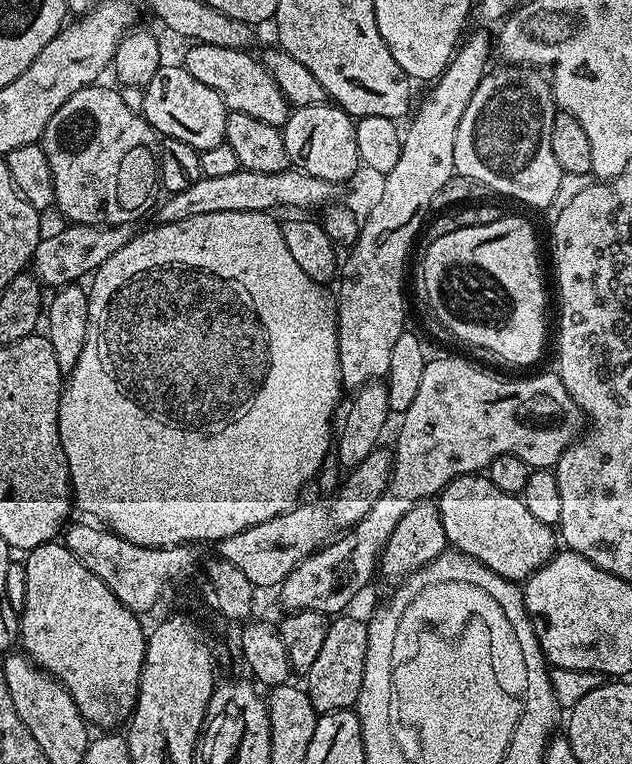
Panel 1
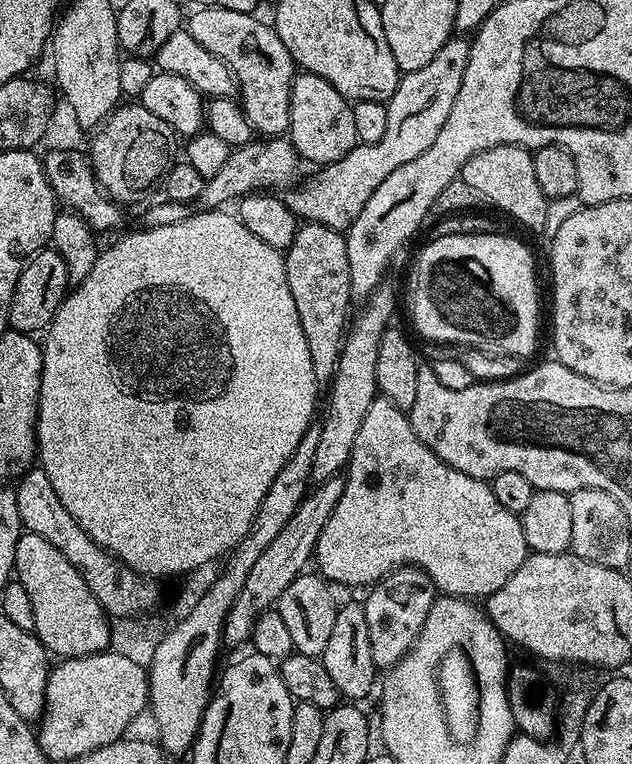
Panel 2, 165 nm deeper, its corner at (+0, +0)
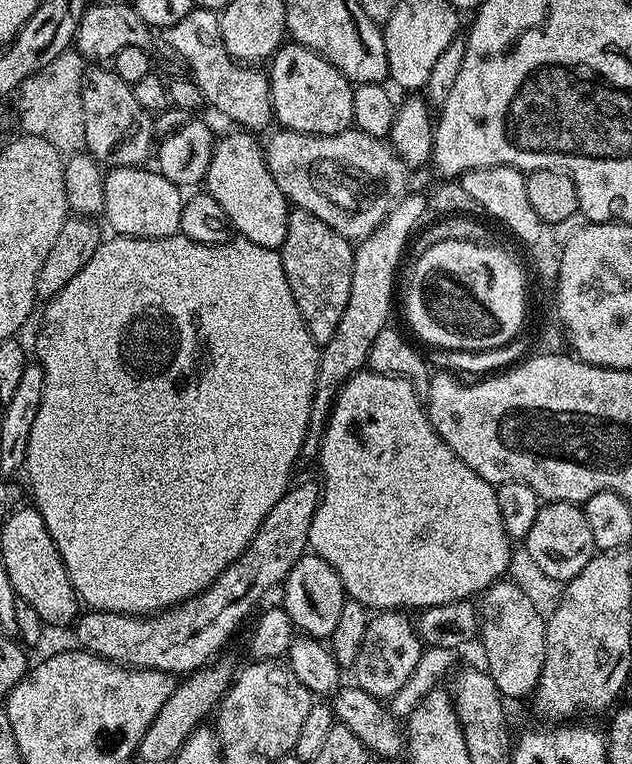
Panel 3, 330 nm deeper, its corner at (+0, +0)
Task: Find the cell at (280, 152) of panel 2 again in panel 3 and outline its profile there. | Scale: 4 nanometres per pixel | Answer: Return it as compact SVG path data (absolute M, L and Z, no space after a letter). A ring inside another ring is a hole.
M355 126L329 136L311 136L305 132L276 130L269 138L268 144L266 140L264 149L270 174L274 174L274 182L278 182L278 190L282 190L289 205L314 214L314 218L322 218L326 226L342 234L349 242L365 240L390 214L392 207L410 192L408 188L410 169L404 163L404 159L393 150L391 143L379 136L360 132Z

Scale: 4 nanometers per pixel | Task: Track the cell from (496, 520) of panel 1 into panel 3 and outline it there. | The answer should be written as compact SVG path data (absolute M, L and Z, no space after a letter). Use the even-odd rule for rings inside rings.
M361 370L353 374L340 387L336 401L332 403L332 413L324 436L320 439L319 464L321 476L319 479L322 481L320 505L310 522L308 546L315 555L330 562L330 566L334 566L338 578L342 578L345 593L351 599L362 602L365 608L369 610L412 610L408 608L423 610L430 606L449 604L455 600L472 600L479 597L490 585L495 584L507 573L504 571L507 570L508 563L512 560L513 545L502 526L502 514L498 514L495 487L490 482L478 478L478 474L474 474L474 470L470 470L470 466L466 466L466 462L462 462L462 458L458 458L458 454L454 454L454 450L450 450L450 446L442 442L442 438L428 421L428 414L421 397L417 396L414 386L406 378L387 376L371 370Z

